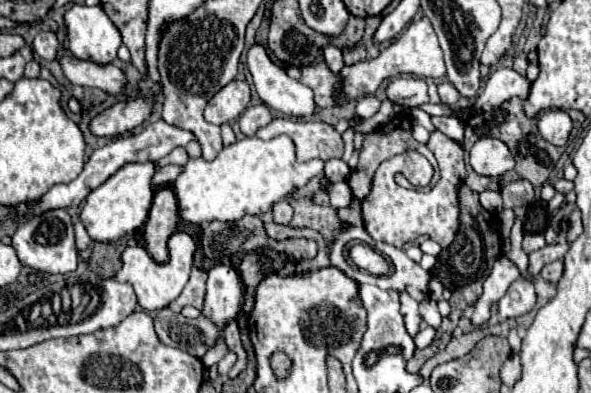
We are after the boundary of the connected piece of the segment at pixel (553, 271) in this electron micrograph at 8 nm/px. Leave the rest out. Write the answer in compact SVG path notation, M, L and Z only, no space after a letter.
M557 260L557 262L551 262L551 264L547 264L547 266L543 266L543 270L541 270L541 278L543 280L547 280L547 282L557 282L557 280L561 280L561 272L563 272L563 262L561 260Z

